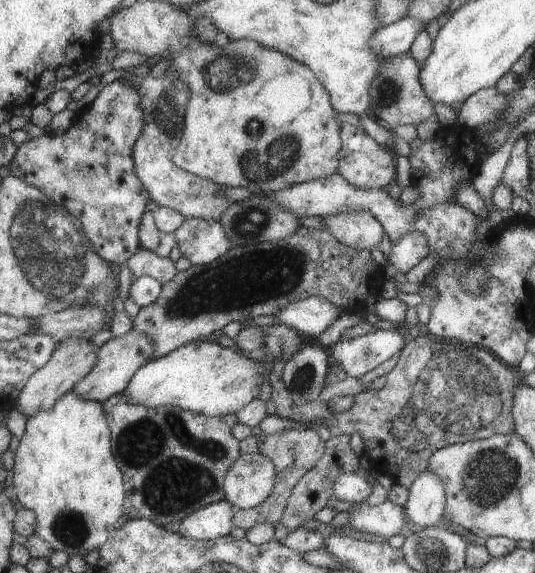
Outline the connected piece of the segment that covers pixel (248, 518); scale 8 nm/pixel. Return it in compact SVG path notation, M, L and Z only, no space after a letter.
M301 427L297 429L283 430L278 434L263 434L257 438L258 453L266 456L274 464L276 478L271 493L259 504L246 510L235 512L234 524L239 529L249 530L255 524L266 523L274 525L279 521L293 486L299 478L315 465L315 462L323 455L324 441L319 439L317 432L311 428Z

